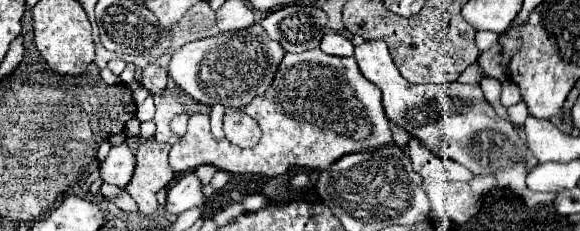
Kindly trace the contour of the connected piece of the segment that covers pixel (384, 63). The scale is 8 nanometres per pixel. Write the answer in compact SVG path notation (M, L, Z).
M381 40L363 42L355 48L357 64L367 80L383 92L383 106L387 118L417 138L423 148L431 150L443 160L453 160L467 166L475 174L495 176L501 188L515 192L525 188L525 162L517 150L519 138L507 120L499 118L485 102L479 84L411 84L395 68L387 44Z

